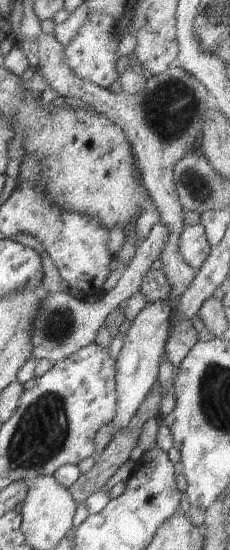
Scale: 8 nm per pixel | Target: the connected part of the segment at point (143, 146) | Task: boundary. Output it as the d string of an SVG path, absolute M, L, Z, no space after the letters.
M41 31L39 37L35 39L24 38L18 40L19 48L25 54L27 61L31 67L37 69L37 73L49 83L49 87L58 93L59 98L74 98L82 99L85 103L92 105L93 109L105 117L109 117L117 127L120 127L129 139L131 143L134 156L137 160L137 167L139 168L139 173L142 175L142 181L144 182L144 187L148 191L150 198L153 201L153 204L156 206L156 209L160 214L160 223L165 225L169 229L169 235L167 235L167 241L165 241L162 249L160 259L163 261L163 267L160 269L163 272L163 275L167 277L169 285L171 285L171 291L169 291L169 300L170 308L172 309L172 315L175 315L175 309L177 309L177 301L179 297L187 291L187 287L195 275L197 275L198 270L193 269L190 265L185 263L181 253L179 253L179 237L185 229L184 223L184 213L185 211L179 203L177 191L173 183L173 170L175 164L190 150L195 150L199 148L201 139L201 133L203 131L203 115L205 115L205 109L209 106L211 102L211 95L209 90L200 82L191 77L185 71L181 69L176 62L171 64L171 67L164 71L163 73L152 75L149 79L146 79L145 87L141 93L135 93L131 95L125 92L110 92L107 88L99 87L90 81L85 81L84 79L79 79L71 67L67 65L67 57L65 57L64 46L57 41L55 33L43 33Z

